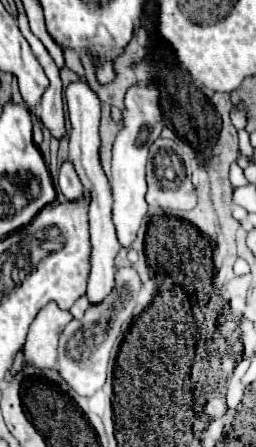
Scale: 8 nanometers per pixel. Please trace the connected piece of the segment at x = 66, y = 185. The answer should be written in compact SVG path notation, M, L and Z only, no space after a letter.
M67 161L63 163L59 171L59 189L67 201L81 201L85 199L85 189L81 187L81 181L77 179L77 173L73 171L73 165Z

